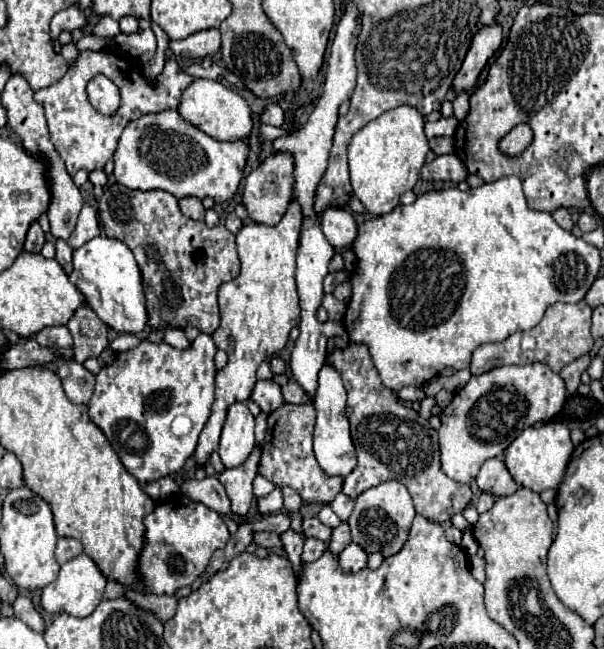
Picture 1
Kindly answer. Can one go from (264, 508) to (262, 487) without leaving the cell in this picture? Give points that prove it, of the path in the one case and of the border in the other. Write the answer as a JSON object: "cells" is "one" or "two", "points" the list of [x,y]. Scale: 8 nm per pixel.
{"cells":"two","points":[[256,500],[258,498],[263,498],[264,496],[267,496],[270,492],[272,492],[275,486]]}

